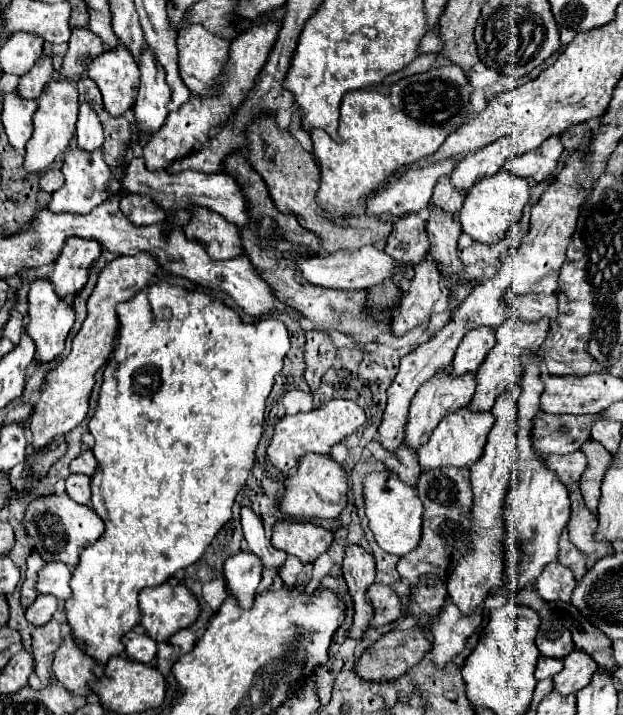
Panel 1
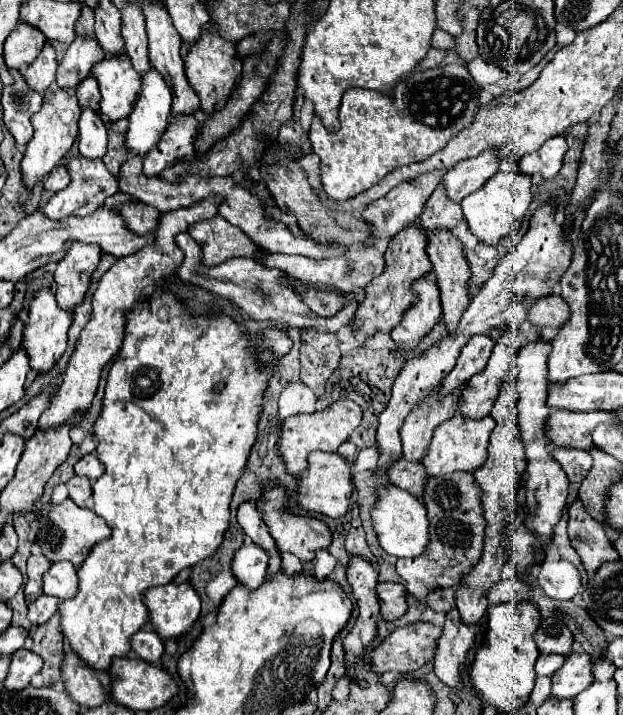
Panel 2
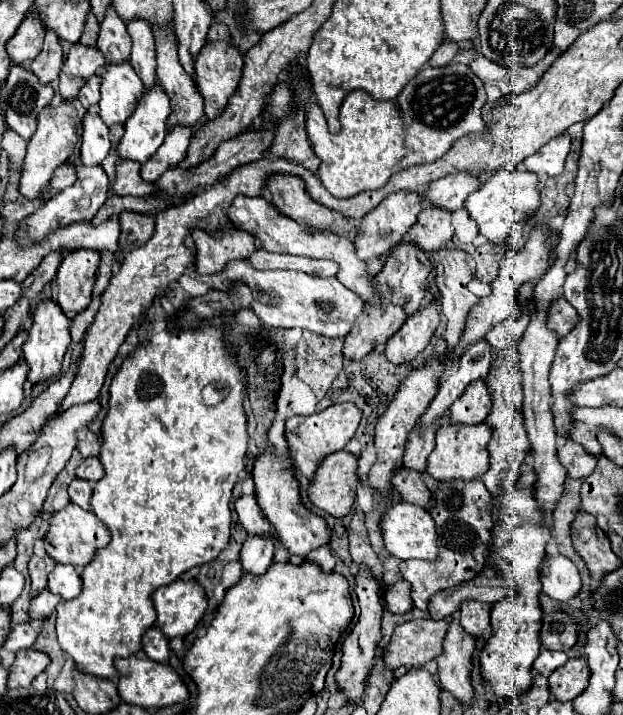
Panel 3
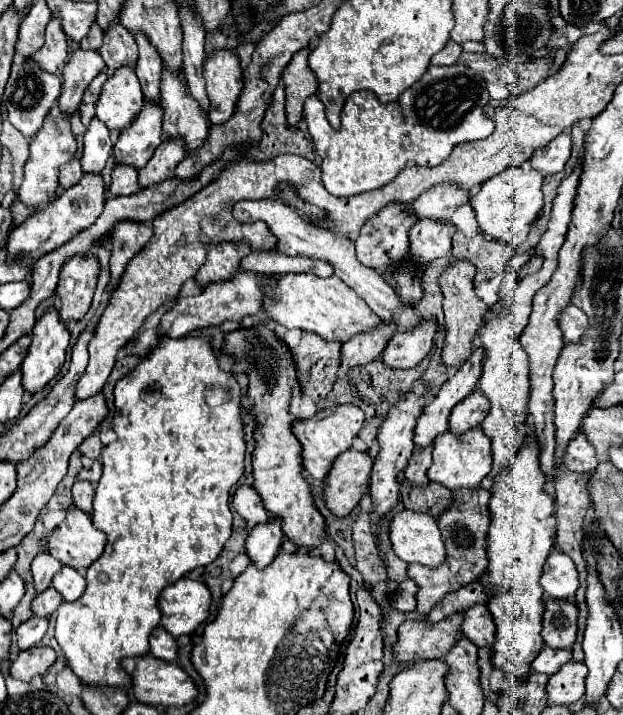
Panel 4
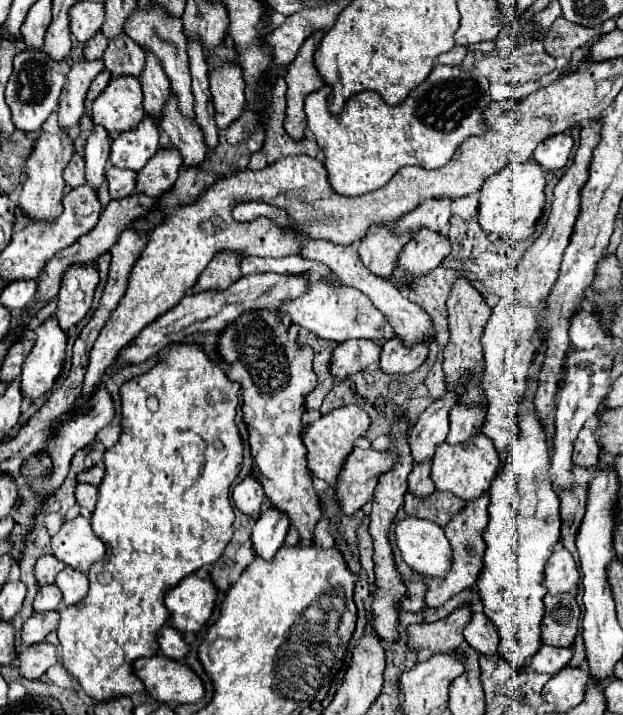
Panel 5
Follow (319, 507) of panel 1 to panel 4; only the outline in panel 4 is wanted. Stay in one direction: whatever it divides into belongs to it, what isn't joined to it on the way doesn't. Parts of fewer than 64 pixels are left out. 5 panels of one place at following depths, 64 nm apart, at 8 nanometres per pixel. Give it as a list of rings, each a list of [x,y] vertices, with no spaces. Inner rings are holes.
[[[354,448],[336,458],[328,480],[324,482],[326,506],[332,510],[332,514],[344,518],[358,506],[360,498],[368,492],[374,462],[374,456]]]

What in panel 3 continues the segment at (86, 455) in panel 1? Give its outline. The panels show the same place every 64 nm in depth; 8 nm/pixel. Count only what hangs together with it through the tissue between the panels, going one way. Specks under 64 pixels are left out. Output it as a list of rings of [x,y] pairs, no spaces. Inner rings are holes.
[[[86,458],[80,468],[76,468],[76,476],[82,478],[82,480],[88,480],[88,482],[98,482],[102,478],[104,470],[102,470],[102,464],[98,458]]]

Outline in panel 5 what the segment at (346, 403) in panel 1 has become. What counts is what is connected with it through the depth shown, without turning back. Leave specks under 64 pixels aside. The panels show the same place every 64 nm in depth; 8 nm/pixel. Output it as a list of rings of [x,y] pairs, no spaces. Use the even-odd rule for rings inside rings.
[[[354,404],[332,410],[330,414],[324,414],[320,420],[312,422],[302,434],[304,446],[308,448],[306,458],[308,458],[308,468],[312,476],[326,480],[330,486],[336,486],[336,480],[344,468],[344,462],[354,450],[354,442],[368,432],[370,422],[372,422],[370,416],[360,406],[354,406]]]

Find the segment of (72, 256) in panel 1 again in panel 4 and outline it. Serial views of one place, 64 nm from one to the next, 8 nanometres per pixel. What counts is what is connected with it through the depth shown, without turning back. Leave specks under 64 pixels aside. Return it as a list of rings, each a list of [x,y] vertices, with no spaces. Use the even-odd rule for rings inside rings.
[[[94,254],[70,258],[60,270],[60,282],[56,294],[60,296],[60,320],[62,324],[78,322],[92,304],[92,296],[98,282],[100,264]]]

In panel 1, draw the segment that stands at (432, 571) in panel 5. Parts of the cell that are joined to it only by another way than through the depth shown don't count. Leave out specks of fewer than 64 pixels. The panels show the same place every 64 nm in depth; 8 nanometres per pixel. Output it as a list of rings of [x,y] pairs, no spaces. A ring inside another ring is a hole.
[[[374,472],[364,480],[364,500],[366,500],[366,516],[370,520],[370,530],[378,546],[396,556],[404,556],[418,548],[422,540],[422,514],[424,506],[414,488],[402,484],[392,472]]]

